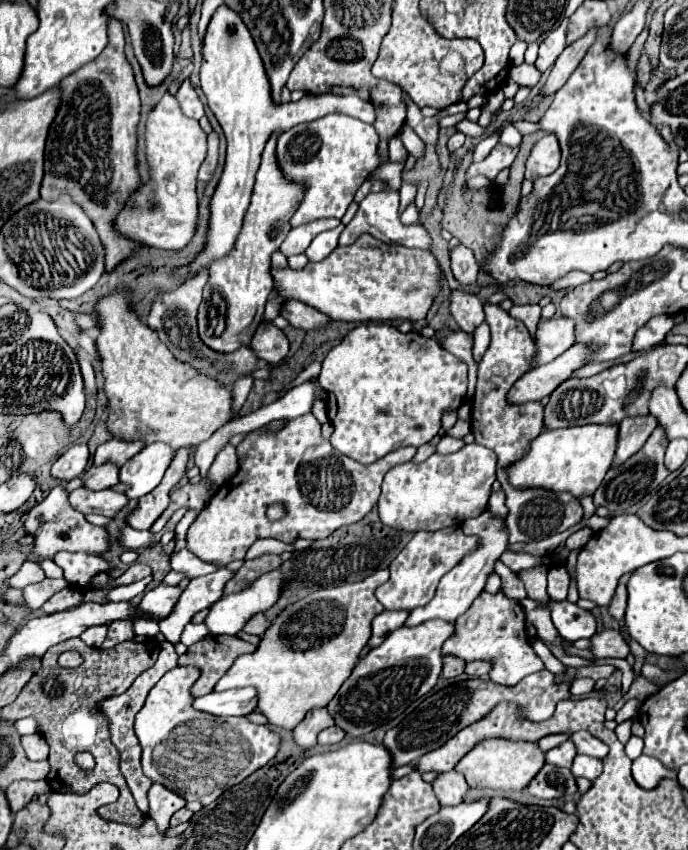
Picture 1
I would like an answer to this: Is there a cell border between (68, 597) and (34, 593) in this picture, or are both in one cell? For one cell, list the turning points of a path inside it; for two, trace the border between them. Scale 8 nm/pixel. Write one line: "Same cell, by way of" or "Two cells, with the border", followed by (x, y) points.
Two cells, with the border (41, 609), (42, 605), (52, 595), (69, 586)

